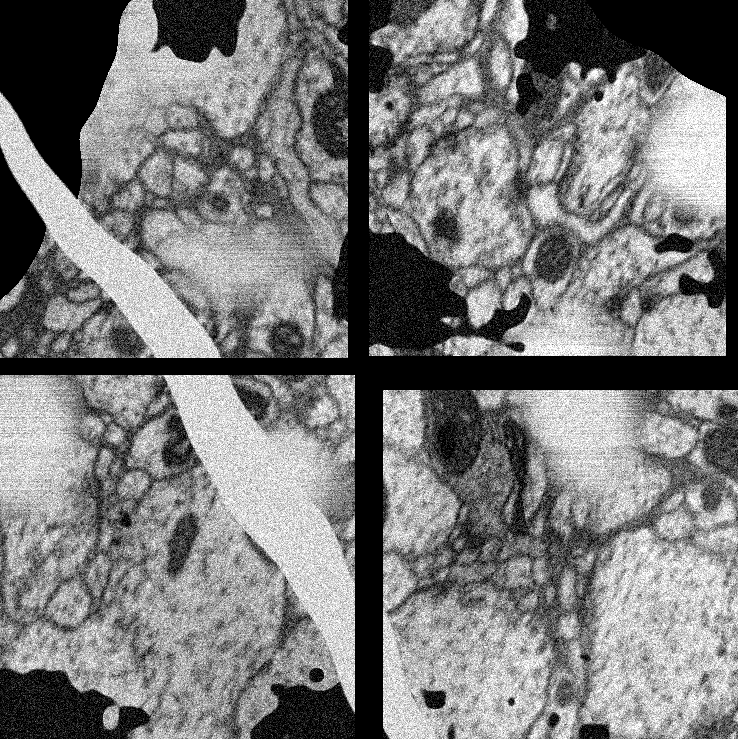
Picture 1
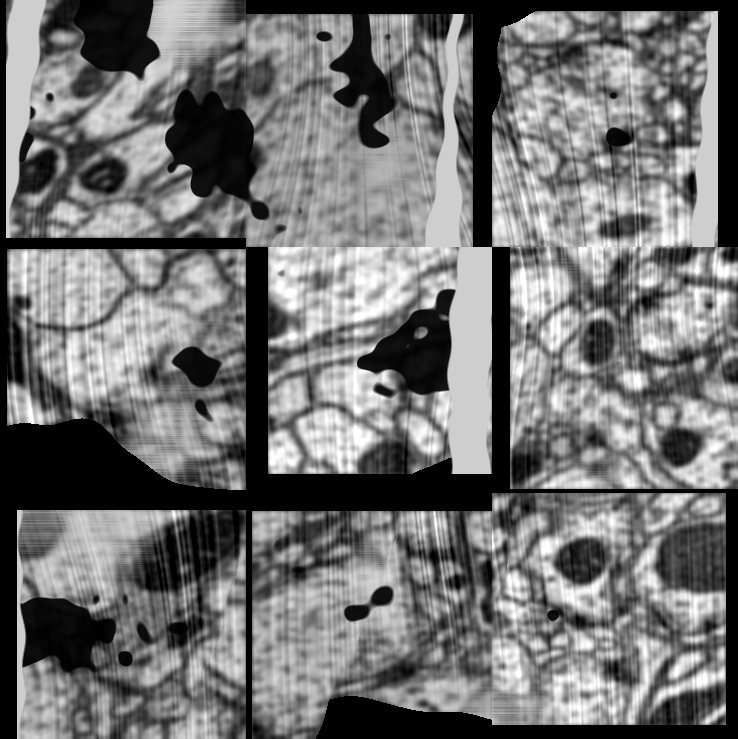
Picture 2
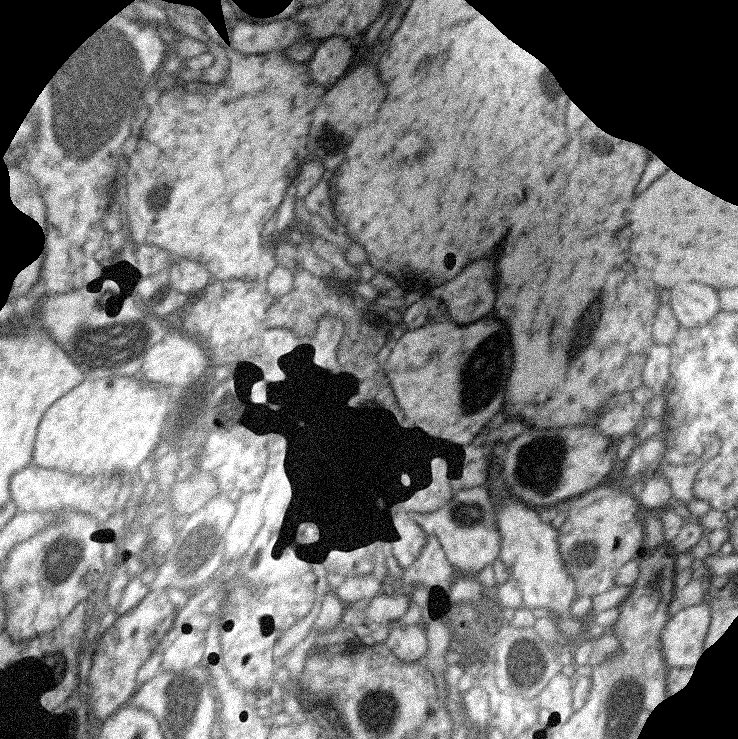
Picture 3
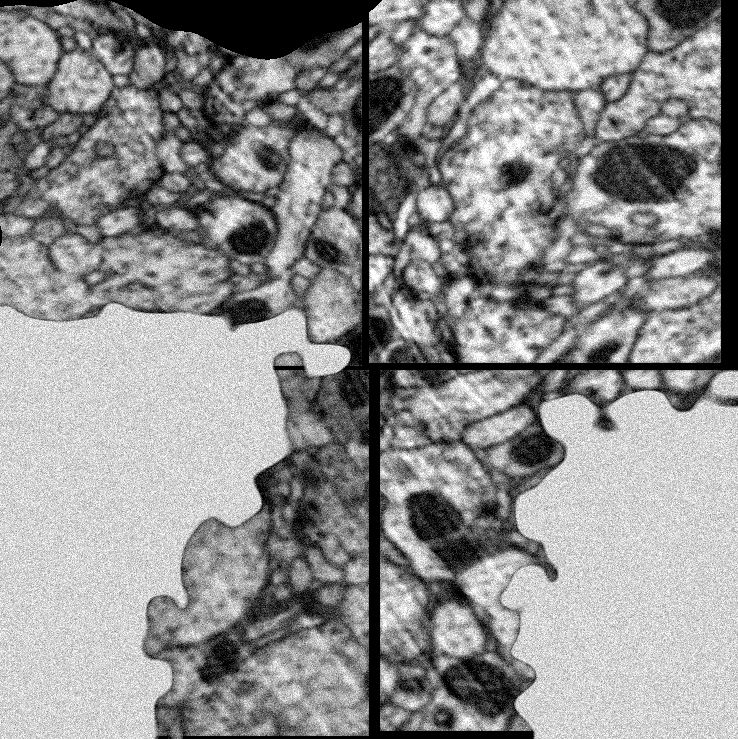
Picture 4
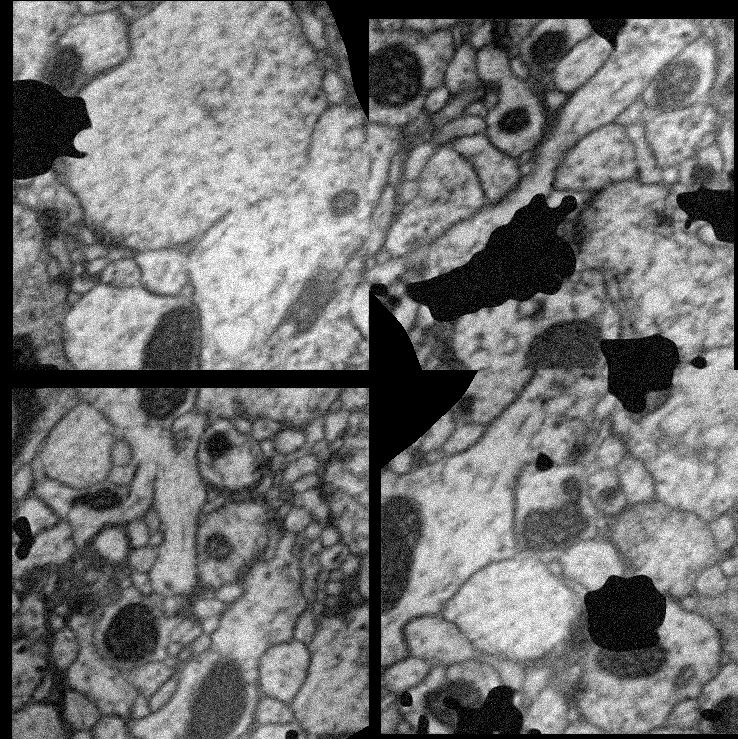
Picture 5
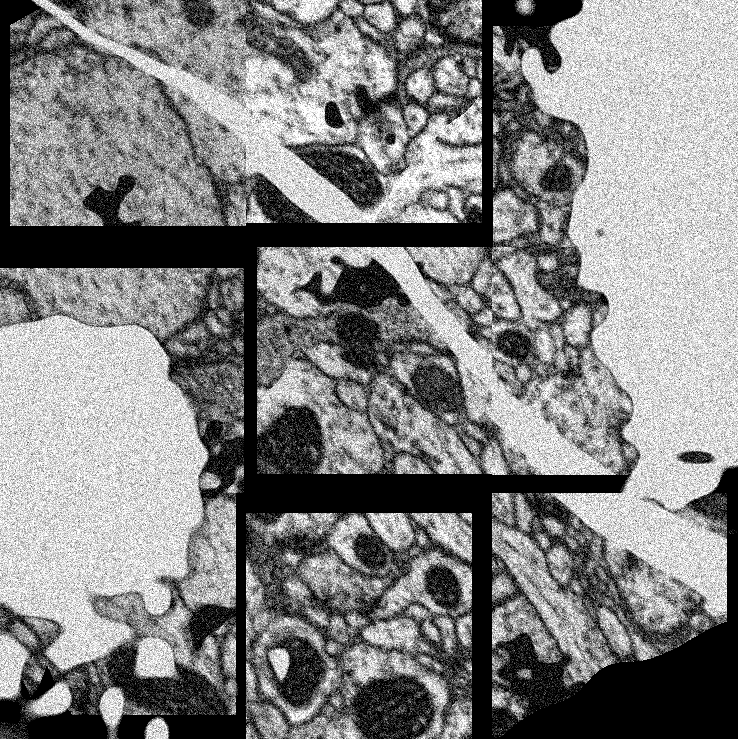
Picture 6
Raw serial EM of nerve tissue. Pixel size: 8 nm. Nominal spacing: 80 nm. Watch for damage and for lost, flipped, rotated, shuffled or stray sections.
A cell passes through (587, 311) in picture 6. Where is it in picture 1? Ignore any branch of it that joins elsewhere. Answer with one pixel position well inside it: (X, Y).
(333, 200)

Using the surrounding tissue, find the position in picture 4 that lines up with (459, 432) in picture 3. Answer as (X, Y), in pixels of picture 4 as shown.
(284, 301)

